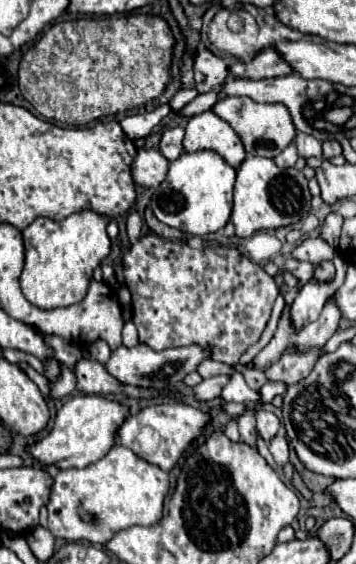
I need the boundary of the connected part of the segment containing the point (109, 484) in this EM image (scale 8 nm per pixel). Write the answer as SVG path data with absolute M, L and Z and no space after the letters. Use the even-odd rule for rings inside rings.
M117 443L103 459L97 463L91 463L83 469L65 469L59 471L59 475L53 479L51 487L51 499L47 503L49 511L49 531L65 541L89 541L95 547L105 545L113 539L115 533L129 529L133 525L157 525L163 515L163 501L169 493L169 475L159 469L157 465L151 465L143 459L139 459L131 449Z

